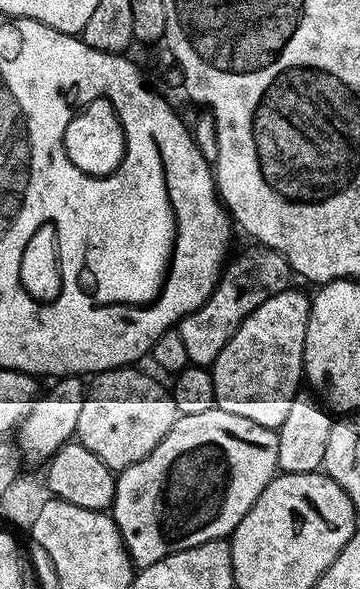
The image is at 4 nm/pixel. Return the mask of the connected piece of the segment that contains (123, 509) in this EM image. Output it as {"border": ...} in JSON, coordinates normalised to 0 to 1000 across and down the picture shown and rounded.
{"border":[[[606,693],[583,696],[581,699],[558,699],[550,706],[514,706],[511,703],[500,703],[489,708],[481,727],[469,727],[458,747],[447,747],[447,754],[436,754],[436,761],[425,761],[425,767],[414,767],[414,774],[403,774],[403,781],[381,781],[381,788],[328,800],[319,815],[319,840],[308,851],[303,871],[325,890],[333,910],[342,912],[342,922],[367,956],[378,963],[394,964],[414,958],[436,958],[436,951],[458,951],[458,944],[481,944],[481,937],[503,937],[514,930],[536,930],[547,924],[603,920],[628,915],[653,902],[658,890],[669,890],[681,869],[692,869],[692,862],[703,862],[714,842],[725,842],[736,822],[747,822],[767,803],[767,732],[736,727],[725,720],[711,720],[706,713],[689,713],[683,706],[647,706],[647,699],[625,699]]]}

